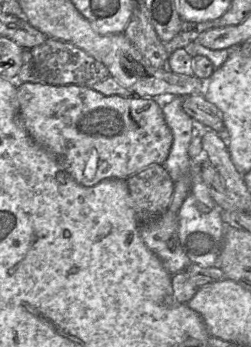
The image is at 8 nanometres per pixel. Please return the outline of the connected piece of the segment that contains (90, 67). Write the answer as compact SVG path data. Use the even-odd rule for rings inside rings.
M47 39L44 43L30 49L38 82L49 85L85 85L110 76L107 67L81 48L71 43Z

